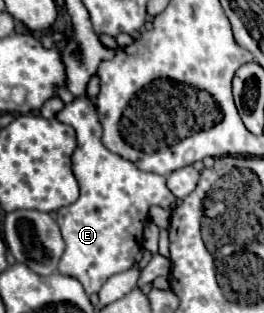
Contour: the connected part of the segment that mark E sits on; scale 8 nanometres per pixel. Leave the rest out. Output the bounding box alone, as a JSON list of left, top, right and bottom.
[57,98,175,294]

